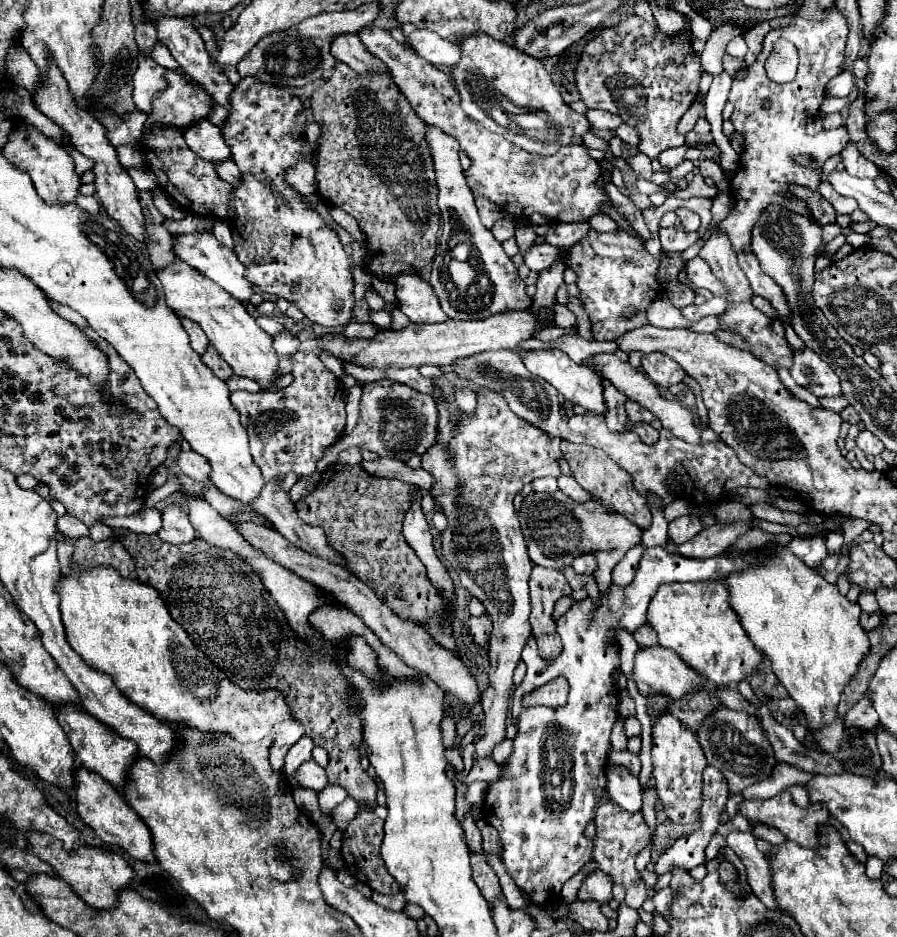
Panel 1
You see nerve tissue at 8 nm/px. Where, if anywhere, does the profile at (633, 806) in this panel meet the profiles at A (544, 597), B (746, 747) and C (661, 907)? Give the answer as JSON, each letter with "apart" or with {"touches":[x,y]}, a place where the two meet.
{"A":"apart","B":"apart","C":"apart"}

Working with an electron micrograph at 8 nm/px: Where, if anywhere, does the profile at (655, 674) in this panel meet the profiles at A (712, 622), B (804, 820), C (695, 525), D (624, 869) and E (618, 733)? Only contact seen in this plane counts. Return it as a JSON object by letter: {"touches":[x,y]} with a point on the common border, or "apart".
{"A":{"touches":[684,660]},"B":"apart","C":"apart","D":"apart","E":"apart"}

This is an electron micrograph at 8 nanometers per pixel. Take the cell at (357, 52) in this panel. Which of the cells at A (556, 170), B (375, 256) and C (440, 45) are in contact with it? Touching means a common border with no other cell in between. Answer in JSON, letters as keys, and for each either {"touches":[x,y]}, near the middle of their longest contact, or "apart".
{"A":{"touches":[372,53]},"B":{"touches":[362,71]},"C":"apart"}

